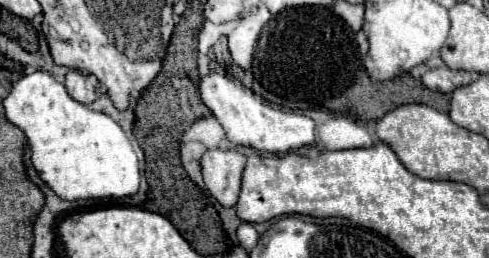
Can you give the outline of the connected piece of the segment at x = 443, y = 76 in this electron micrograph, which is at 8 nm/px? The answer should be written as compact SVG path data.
M445 66L445 68L427 70L421 80L423 80L423 84L429 90L437 90L437 92L449 94L449 92L453 92L459 86L471 84L471 74L463 72L463 70L451 70L451 68Z

